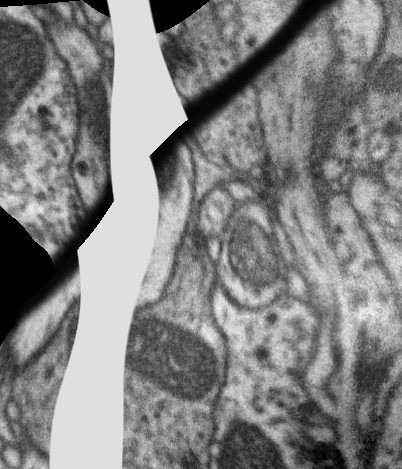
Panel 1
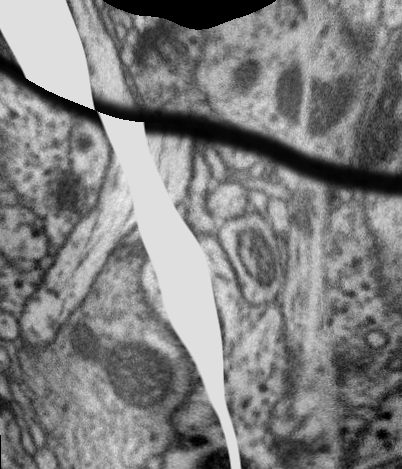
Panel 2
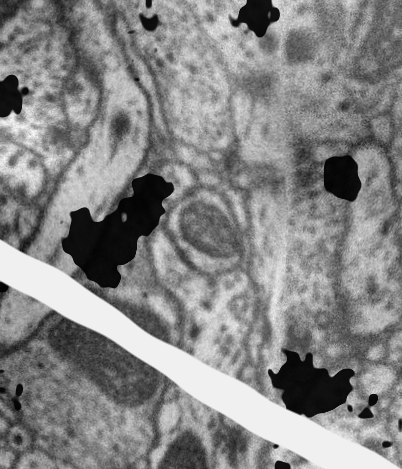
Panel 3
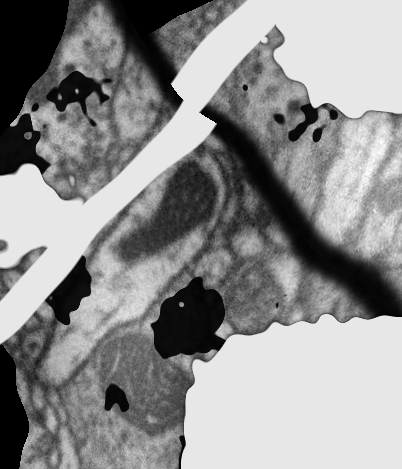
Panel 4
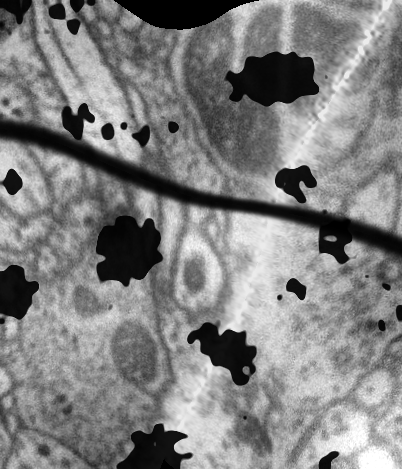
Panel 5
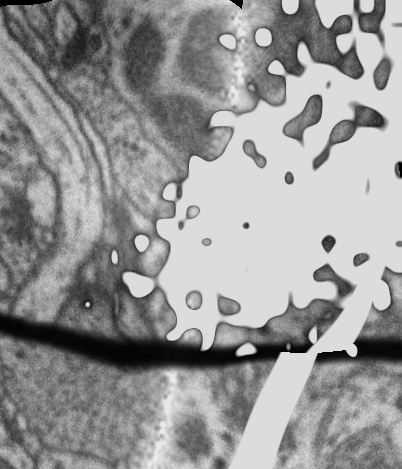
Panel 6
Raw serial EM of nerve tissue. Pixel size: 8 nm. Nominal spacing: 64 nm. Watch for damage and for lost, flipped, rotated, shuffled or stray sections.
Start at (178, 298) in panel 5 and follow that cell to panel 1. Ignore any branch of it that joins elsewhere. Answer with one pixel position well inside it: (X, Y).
(249, 262)

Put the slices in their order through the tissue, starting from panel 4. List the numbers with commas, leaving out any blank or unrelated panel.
4, 1, 3, 2, 6, 5

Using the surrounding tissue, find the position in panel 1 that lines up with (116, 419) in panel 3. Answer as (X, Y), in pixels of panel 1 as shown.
(178, 412)

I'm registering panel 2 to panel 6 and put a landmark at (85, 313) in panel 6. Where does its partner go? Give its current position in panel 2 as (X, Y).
(111, 272)

